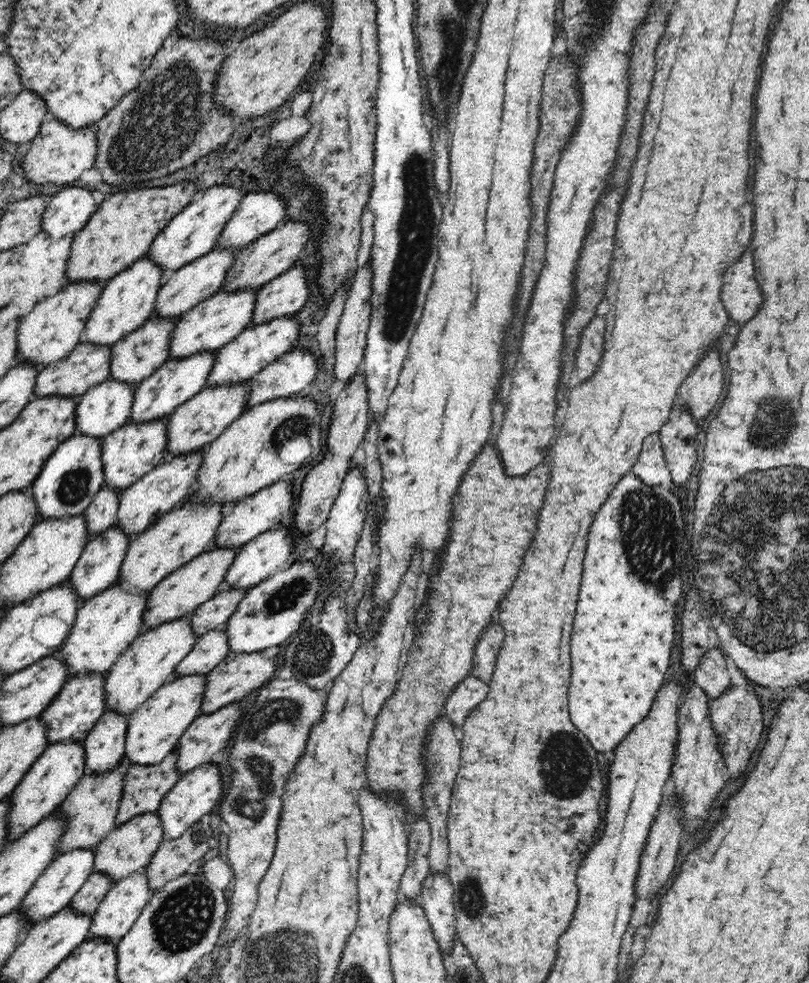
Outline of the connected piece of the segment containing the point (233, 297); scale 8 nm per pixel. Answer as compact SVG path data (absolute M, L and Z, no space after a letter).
M246 287L231 291L220 290L195 304L179 318L176 324L176 330L172 334L170 360L174 360L174 357L185 357L200 351L220 350L224 345L234 340L252 323L259 289L260 287Z

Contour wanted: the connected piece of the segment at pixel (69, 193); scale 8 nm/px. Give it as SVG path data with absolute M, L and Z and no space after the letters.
M66 187L50 196L44 212L42 230L54 239L76 233L94 216L99 204L94 198L96 190L89 187Z

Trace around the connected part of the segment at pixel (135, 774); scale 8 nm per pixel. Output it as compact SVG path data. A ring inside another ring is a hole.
M176 747L169 752L160 762L156 764L136 764L132 765L130 772L126 774L126 782L124 782L124 792L122 792L122 802L118 808L118 816L116 816L116 825L122 824L132 817L137 817L146 811L157 811L162 804L164 796L174 788L174 785L180 780L181 772L178 771L178 752L180 749Z

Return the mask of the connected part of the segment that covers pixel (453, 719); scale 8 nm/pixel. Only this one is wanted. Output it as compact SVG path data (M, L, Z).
M468 676L458 688L452 692L445 704L445 716L460 736L462 726L468 720L468 714L488 698L489 685L474 676Z

